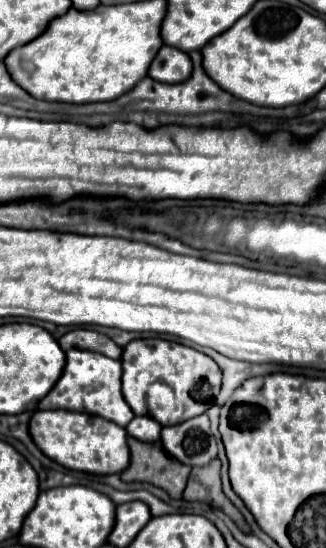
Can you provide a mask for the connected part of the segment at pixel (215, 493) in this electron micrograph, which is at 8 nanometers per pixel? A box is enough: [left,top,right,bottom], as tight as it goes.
[183,460,249,532]

